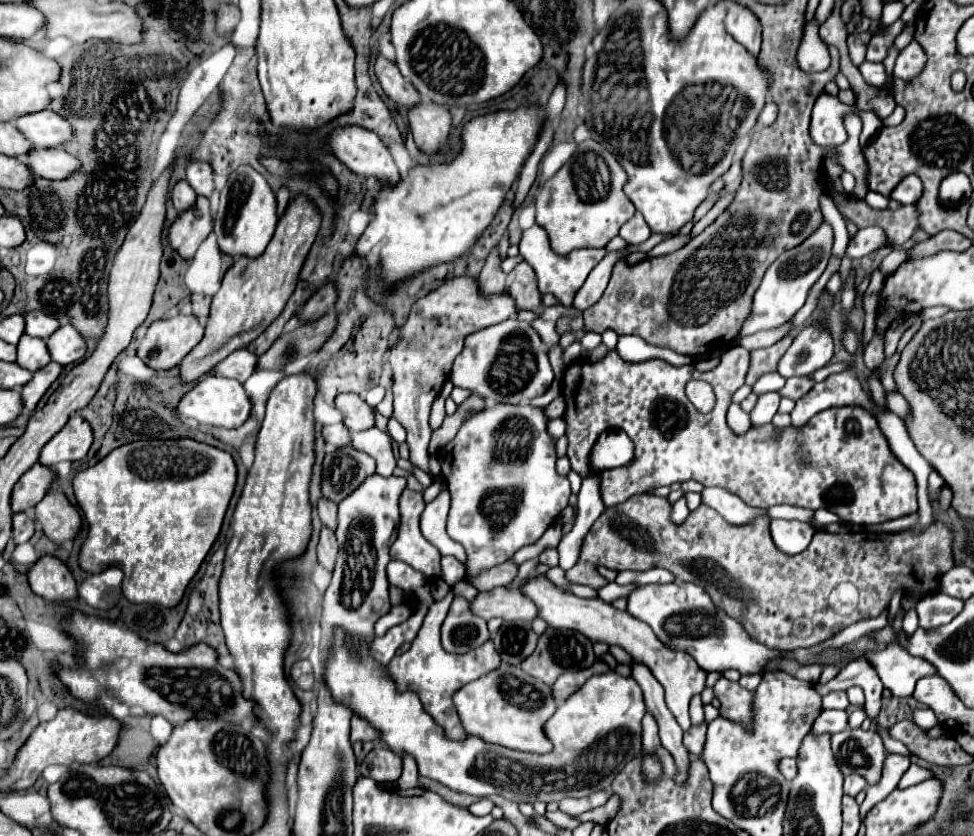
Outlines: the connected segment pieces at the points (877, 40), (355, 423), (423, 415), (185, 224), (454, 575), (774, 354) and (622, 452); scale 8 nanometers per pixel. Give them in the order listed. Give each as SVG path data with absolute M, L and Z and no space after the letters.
M896 20L894 24L886 26L884 32L880 30L880 34L874 34L870 44L868 44L868 54L866 54L866 60L870 62L884 62L884 58L888 56L888 50L890 46L894 44L896 36L904 30L906 22L904 20Z
M338 394L334 404L340 410L342 422L348 430L358 432L374 426L374 412L358 394Z
M452 278L446 280L440 288L432 290L420 298L400 328L398 342L390 348L390 366L394 374L394 412L392 418L398 420L408 432L410 462L428 472L428 442L432 428L428 424L428 414L434 398L446 382L454 358L460 354L464 338L484 326L508 320L516 316L514 300L508 292L498 296L482 298L478 294L478 284L472 278Z
M204 196L196 198L192 208L186 208L176 216L168 228L168 244L186 260L194 256L204 238L212 232L210 202Z
M444 556L442 558L442 572L444 572L444 580L450 585L449 593L444 599L435 601L430 606L430 610L428 610L428 614L424 618L424 624L422 624L418 636L412 642L412 648L406 654L394 656L390 660L390 664L388 664L388 672L396 680L396 684L400 684L402 690L412 688L414 692L418 692L424 710L434 718L434 722L440 724L450 738L460 740L460 738L466 736L466 732L464 732L464 728L460 724L460 718L456 714L456 708L452 704L452 694L460 686L464 686L466 682L472 682L478 676L494 670L500 664L500 656L498 656L498 652L496 652L496 648L494 648L494 644L490 640L484 646L480 646L480 648L476 648L472 652L466 652L466 654L448 654L442 648L441 626L454 598L452 587L460 581L460 578L464 578L466 566L462 562L458 562L456 558L452 558L452 556Z
M786 336L780 342L768 346L768 348L760 348L760 350L750 352L750 368L748 368L748 374L746 374L746 384L752 386L762 374L774 372L780 356L786 352L790 342L792 342L792 338Z
M604 432L592 450L592 468L598 472L614 466L624 466L632 460L632 440L624 432Z

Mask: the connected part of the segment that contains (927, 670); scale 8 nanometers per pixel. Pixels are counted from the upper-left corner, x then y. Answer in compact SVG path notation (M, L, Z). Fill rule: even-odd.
M898 644L886 646L882 652L866 654L870 664L876 668L882 684L892 692L896 698L912 696L914 684L922 676L938 674L928 660L920 660L918 656L908 654Z

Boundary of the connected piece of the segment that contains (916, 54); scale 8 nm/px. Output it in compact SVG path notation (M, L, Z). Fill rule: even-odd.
M912 40L896 58L896 66L894 66L894 76L900 76L900 78L914 78L922 66L926 64L927 56L923 48Z

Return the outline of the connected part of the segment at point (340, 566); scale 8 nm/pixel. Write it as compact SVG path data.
M372 474L338 504L338 528L336 538L340 544L338 560L334 566L332 582L324 594L324 612L322 612L322 644L320 658L322 664L328 658L332 626L344 626L348 632L374 638L372 628L374 622L390 610L388 600L388 580L386 580L386 564L390 562L388 550L398 526L398 498L406 488L406 478L390 476L384 478L380 474Z

